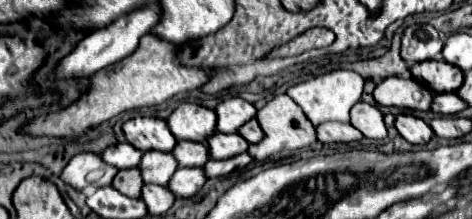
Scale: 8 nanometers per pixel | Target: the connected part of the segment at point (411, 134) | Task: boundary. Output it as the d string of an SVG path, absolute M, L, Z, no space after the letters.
M398 115L394 121L398 133L412 145L426 145L430 137L434 135L430 125L426 125L422 119L414 115Z

